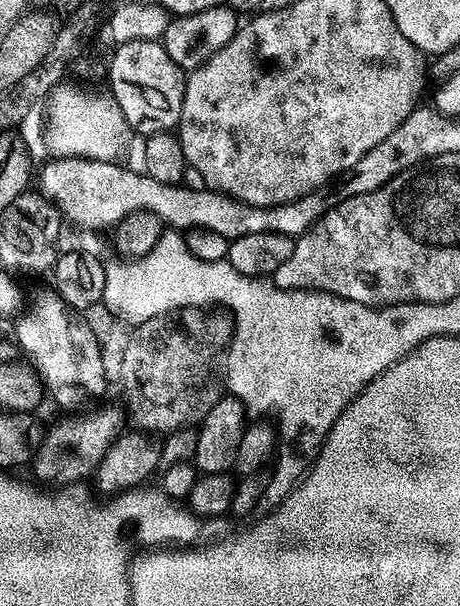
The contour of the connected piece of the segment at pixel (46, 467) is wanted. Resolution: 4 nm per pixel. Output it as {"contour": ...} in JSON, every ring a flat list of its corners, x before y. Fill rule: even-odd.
{"contour":[[98,406,95,410,90,410,87,414,74,412,71,418,62,418,54,427,47,429,42,435,42,446,38,450,38,455,34,457,32,471,39,478,37,481,42,484,49,484,51,487,72,486,82,484,87,481,86,477,93,475,97,471,100,460,104,460,104,452,112,448,112,444,117,440,119,434,123,433,122,418,124,422,124,410,118,406],[58,446,66,448,72,446,76,452,76,460,72,458,70,468,66,468,66,452,58,452]]}

